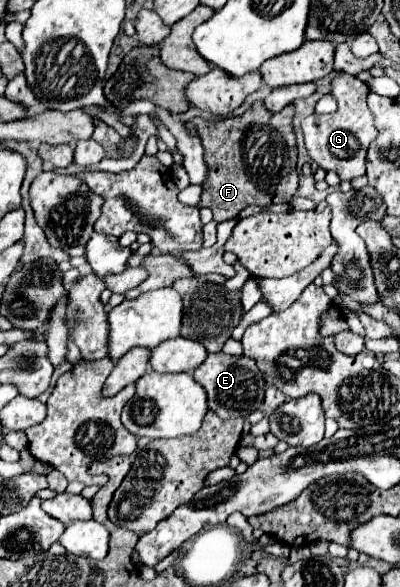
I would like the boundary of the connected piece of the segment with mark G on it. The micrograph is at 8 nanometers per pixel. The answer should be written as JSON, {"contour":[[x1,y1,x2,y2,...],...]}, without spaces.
{"contour":[[340,73,332,81,332,95,338,101,338,111,332,115,308,115,302,121,302,133,304,133,304,147,314,163,322,167,324,171,334,171,340,179,352,181,360,175,364,175,364,157,368,151,368,145,376,139,376,127,372,121,372,113,368,113,366,97,370,89,364,81,358,81,354,75]]}

